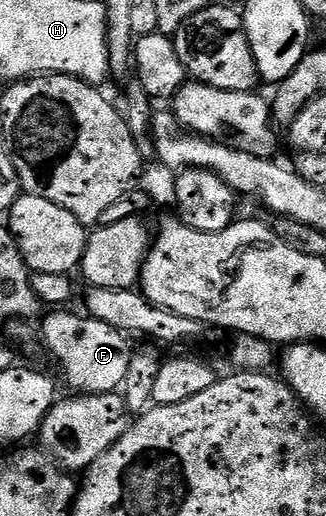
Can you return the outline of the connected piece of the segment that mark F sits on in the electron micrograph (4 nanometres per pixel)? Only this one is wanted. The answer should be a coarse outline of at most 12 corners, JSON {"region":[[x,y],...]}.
{"region":[[53,309],[45,347],[70,392],[124,384],[134,348],[88,314]]}

